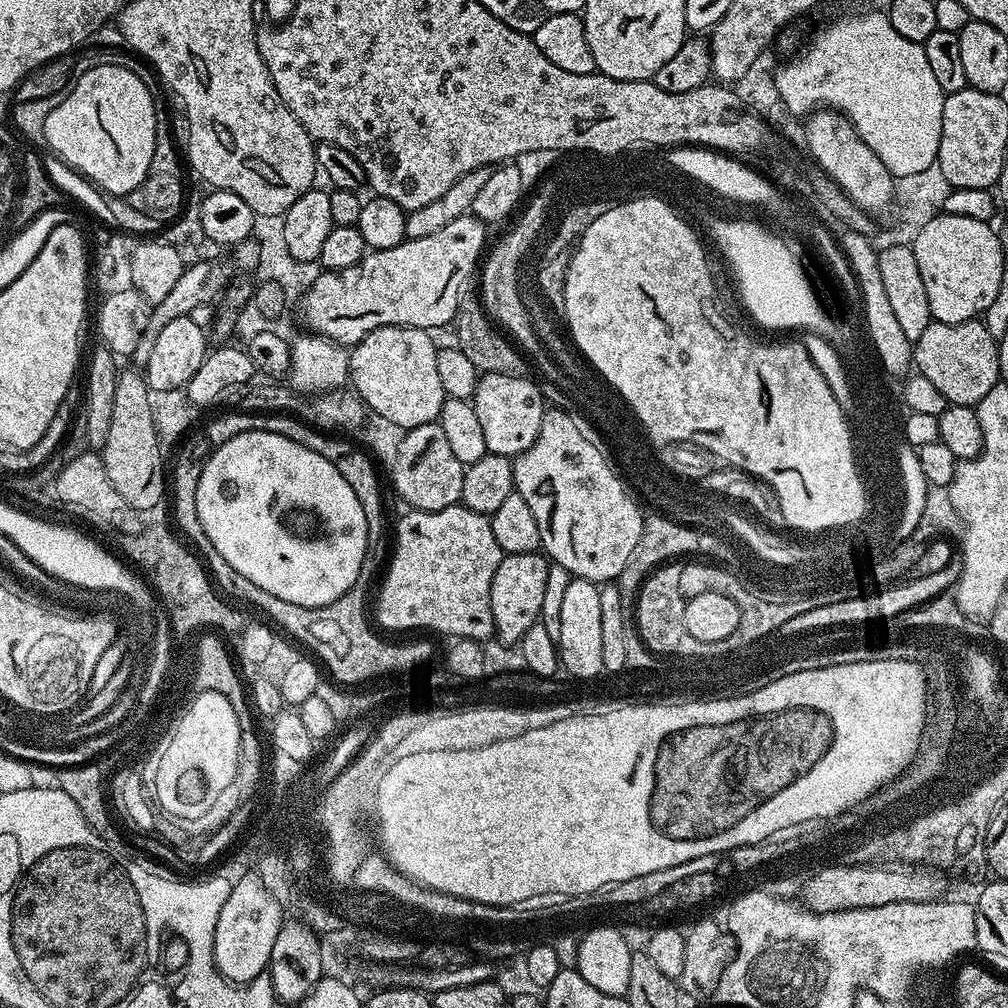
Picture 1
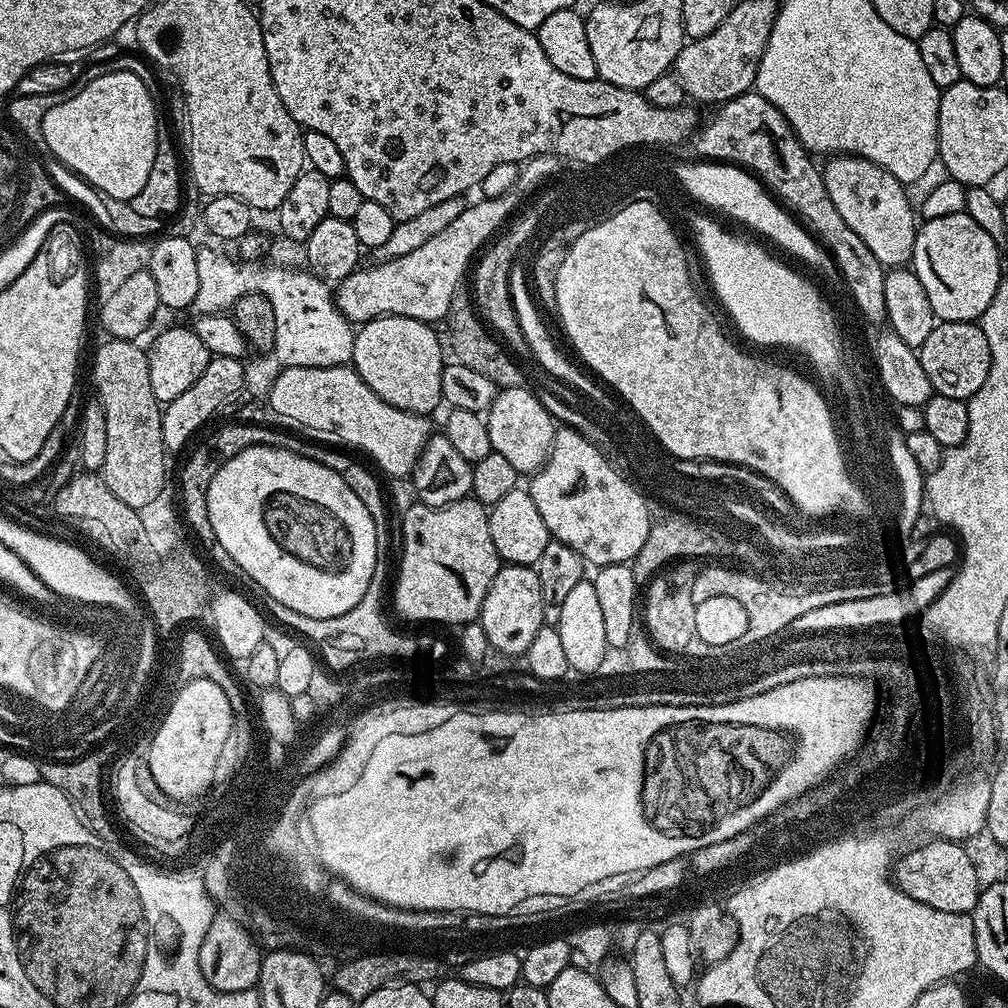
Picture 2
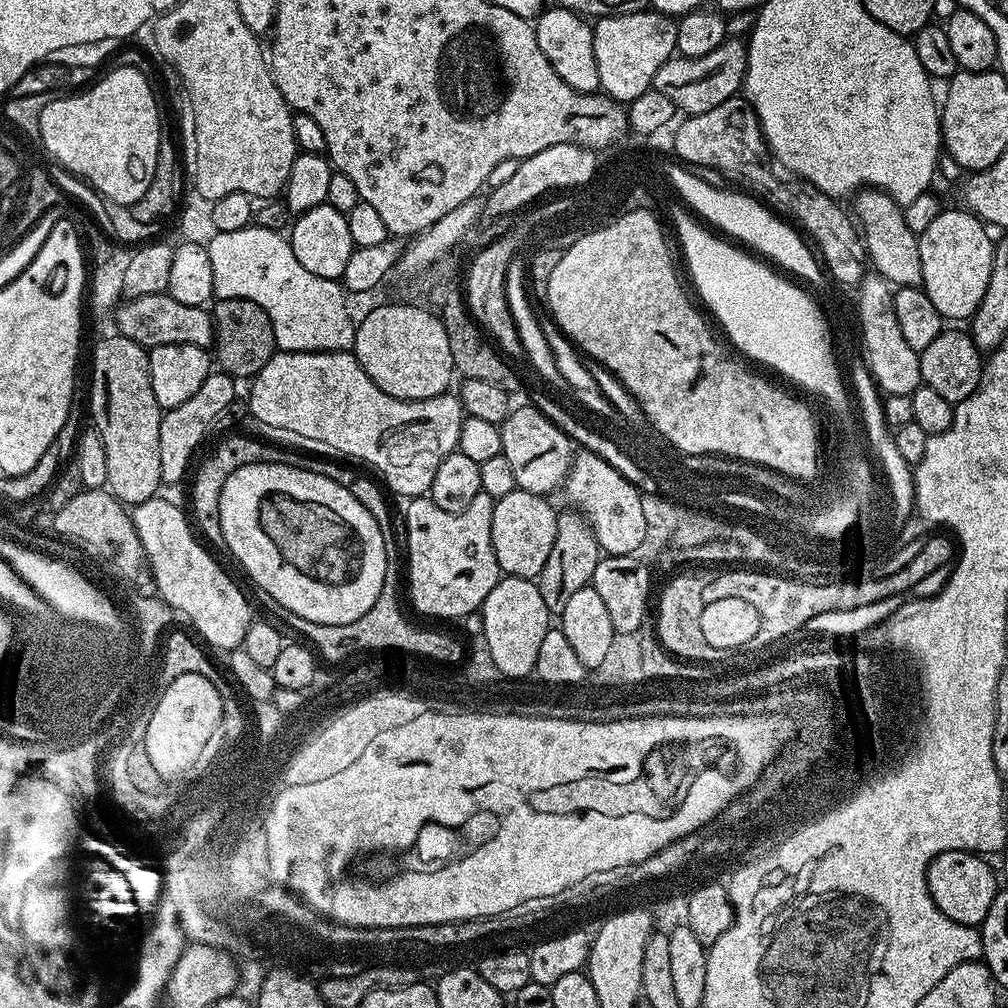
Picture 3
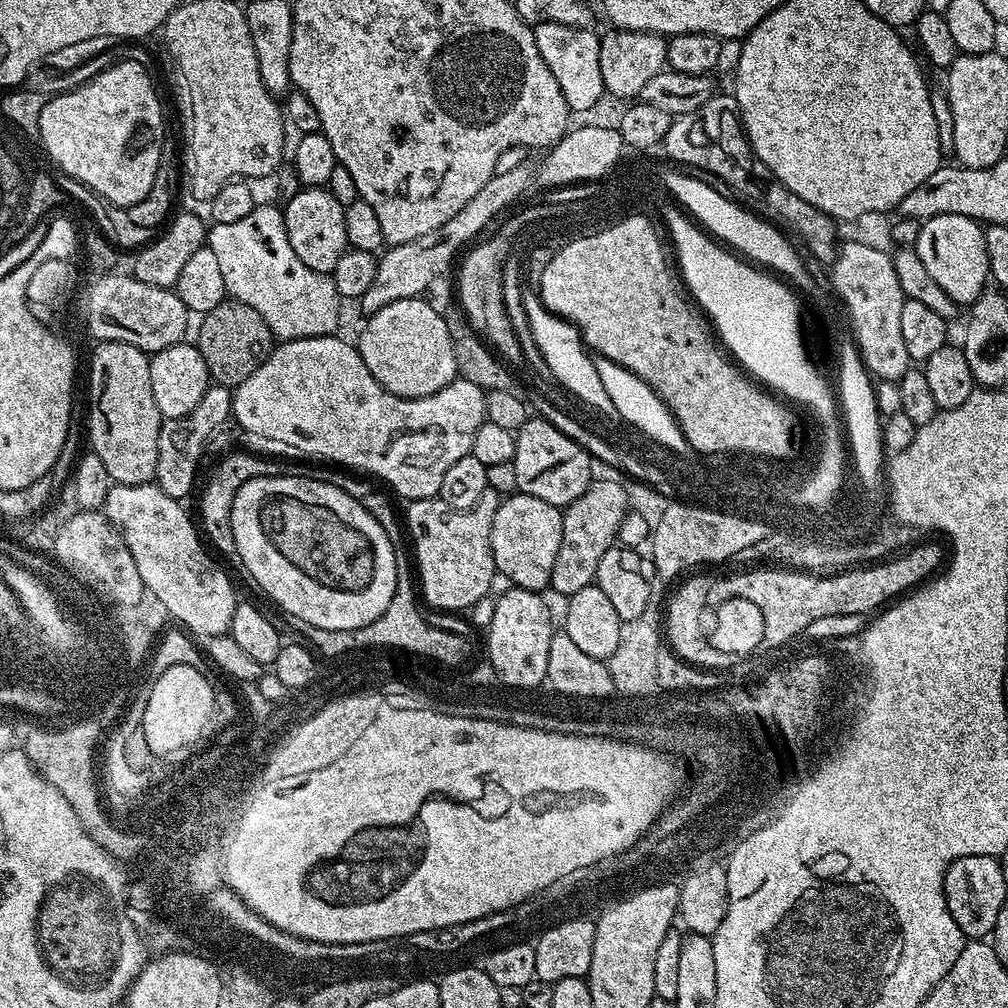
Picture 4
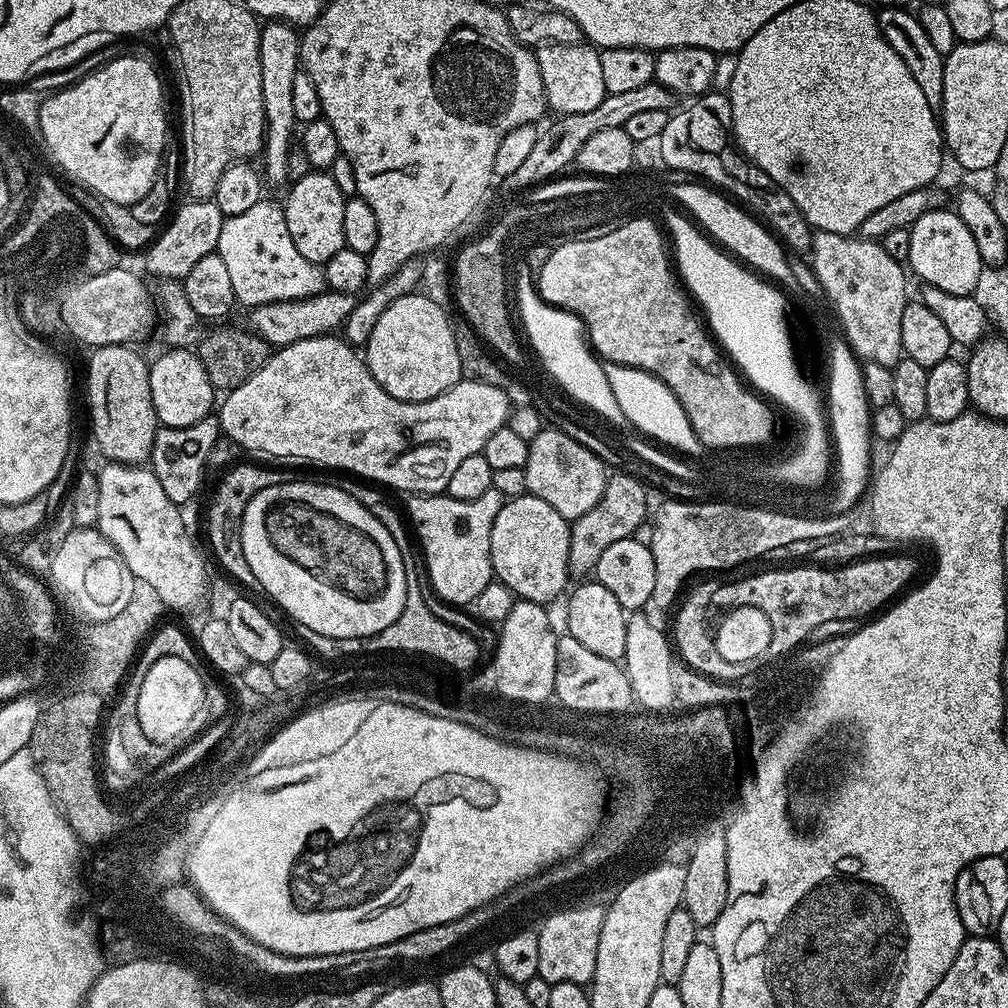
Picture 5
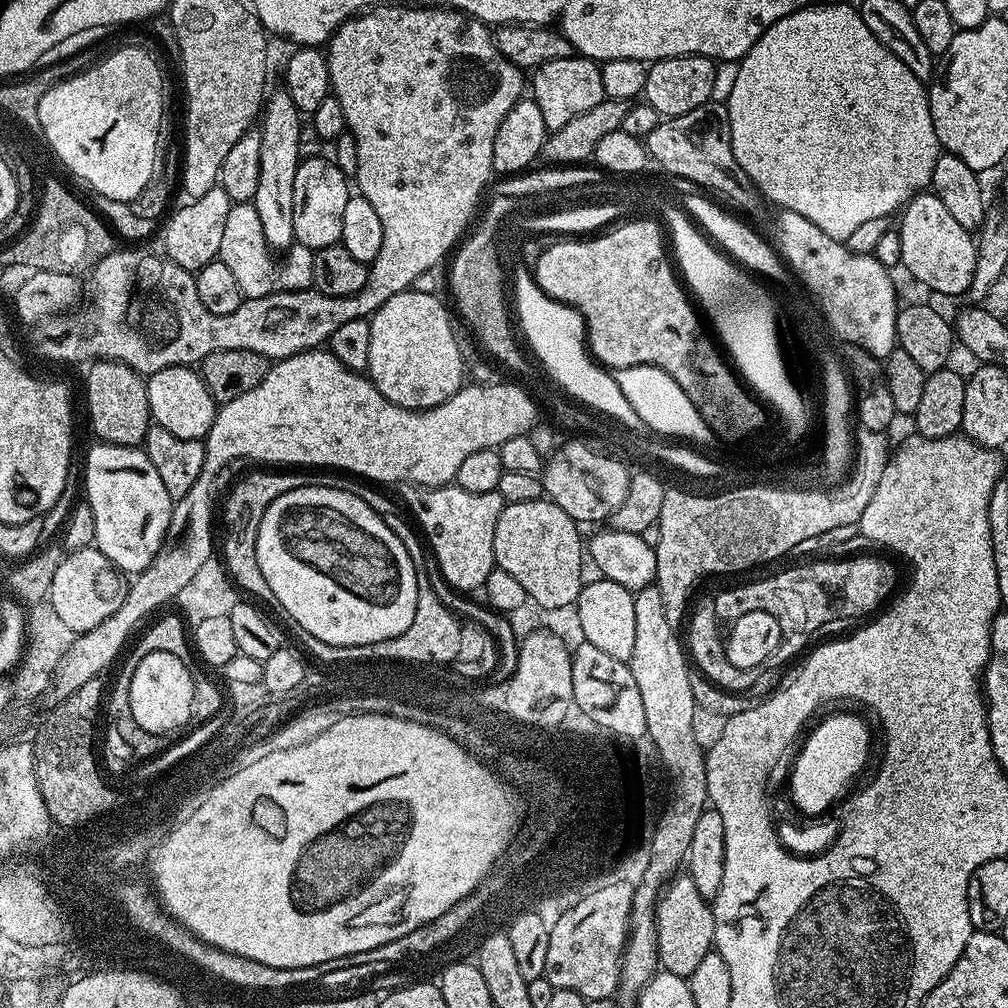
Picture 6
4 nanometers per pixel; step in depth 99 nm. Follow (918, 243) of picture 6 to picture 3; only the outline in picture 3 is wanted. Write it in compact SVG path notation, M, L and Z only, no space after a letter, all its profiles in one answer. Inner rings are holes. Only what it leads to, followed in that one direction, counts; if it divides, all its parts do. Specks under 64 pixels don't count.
M941 210L938 218L926 226L924 232L919 233L920 257L922 258L923 289L927 292L930 302L934 302L934 310L945 321L967 321L978 310L982 302L982 294L986 294L986 282L990 282L990 270L992 269L993 237L988 237L989 229L984 221L979 220L967 210L960 212L948 212Z

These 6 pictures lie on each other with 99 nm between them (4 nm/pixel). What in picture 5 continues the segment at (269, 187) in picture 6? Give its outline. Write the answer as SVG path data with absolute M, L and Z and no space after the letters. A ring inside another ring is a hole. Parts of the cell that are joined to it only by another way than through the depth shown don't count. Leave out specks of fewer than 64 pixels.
M268 22L260 29L258 58L262 66L262 110L264 111L264 146L262 149L262 172L269 181L280 184L289 179L288 155L294 146L292 131L297 131L294 118L294 74L301 71L301 33L291 24Z

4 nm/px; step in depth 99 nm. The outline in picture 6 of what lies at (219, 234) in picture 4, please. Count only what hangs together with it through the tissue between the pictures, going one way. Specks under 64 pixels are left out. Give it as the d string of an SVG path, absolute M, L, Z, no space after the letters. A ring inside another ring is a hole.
M250 202L231 205L218 259L226 262L227 268L233 272L241 297L262 298L271 292L303 292L311 289L312 254L313 249L293 243L292 247L283 253L284 265L276 269L276 260L272 257L275 255L273 249L268 247L255 206Z

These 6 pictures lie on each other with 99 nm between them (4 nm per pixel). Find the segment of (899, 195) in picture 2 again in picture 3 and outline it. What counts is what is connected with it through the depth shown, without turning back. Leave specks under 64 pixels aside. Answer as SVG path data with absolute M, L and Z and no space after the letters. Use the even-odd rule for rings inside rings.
M865 186L855 193L855 219L862 229L864 248L875 275L883 276L889 285L902 288L919 288L923 285L922 258L920 257L920 242L917 233L910 230L904 221L904 209L896 203L890 194L879 188Z

